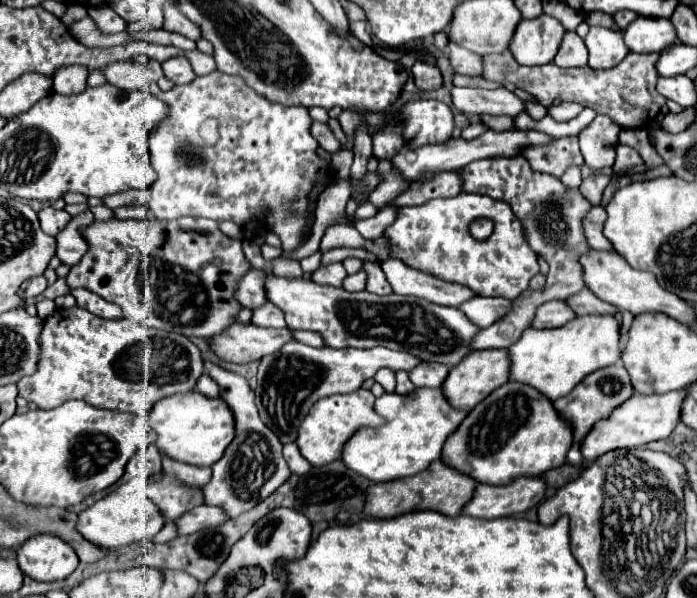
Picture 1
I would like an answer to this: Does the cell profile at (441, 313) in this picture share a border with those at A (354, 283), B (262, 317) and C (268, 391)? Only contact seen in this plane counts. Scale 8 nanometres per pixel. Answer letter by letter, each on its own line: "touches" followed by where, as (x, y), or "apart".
A: touches (352, 290)
B: touches (280, 310)
C: touches (374, 347)

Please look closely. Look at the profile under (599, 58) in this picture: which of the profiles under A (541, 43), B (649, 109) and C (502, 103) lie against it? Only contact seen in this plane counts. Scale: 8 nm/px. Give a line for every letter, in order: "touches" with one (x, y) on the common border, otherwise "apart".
A: apart
B: touches (607, 68)
C: apart

